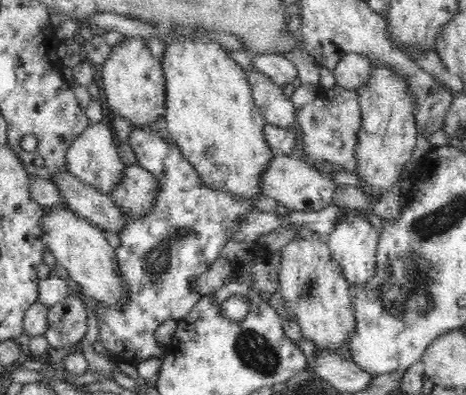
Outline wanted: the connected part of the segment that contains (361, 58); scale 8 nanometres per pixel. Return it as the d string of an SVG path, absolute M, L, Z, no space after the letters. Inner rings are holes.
M359 53L345 54L341 58L341 62L337 64L337 68L333 70L336 84L346 89L353 89L365 86L371 80L371 72L373 72L373 61L369 56Z

